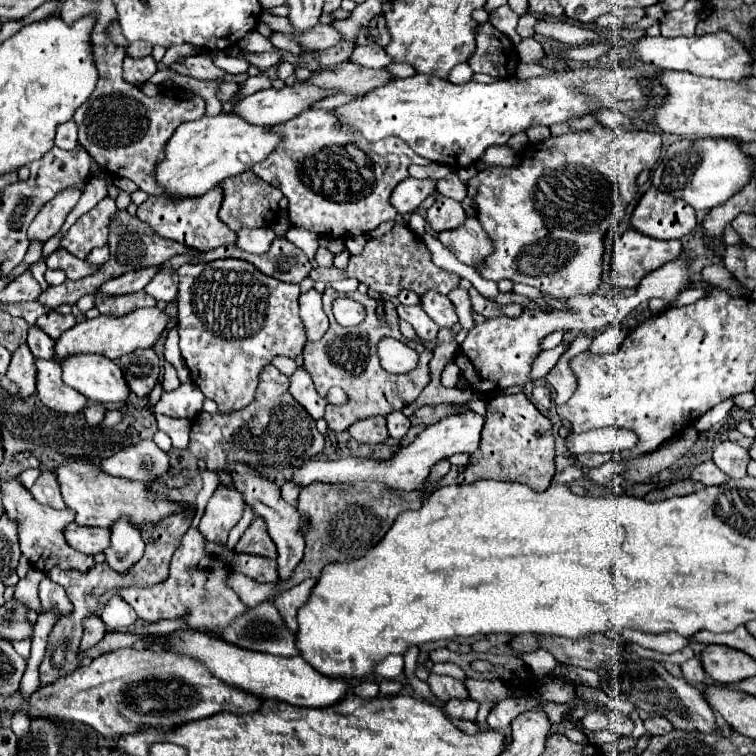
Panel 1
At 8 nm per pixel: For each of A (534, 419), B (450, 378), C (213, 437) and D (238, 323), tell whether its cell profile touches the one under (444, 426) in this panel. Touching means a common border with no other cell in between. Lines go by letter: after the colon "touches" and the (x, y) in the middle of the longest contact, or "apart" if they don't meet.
A: touches (480, 436)
B: apart
C: touches (298, 466)
D: apart

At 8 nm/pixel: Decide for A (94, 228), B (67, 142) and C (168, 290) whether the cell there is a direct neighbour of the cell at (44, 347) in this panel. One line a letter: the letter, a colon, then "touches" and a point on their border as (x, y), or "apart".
A: apart
B: apart
C: apart

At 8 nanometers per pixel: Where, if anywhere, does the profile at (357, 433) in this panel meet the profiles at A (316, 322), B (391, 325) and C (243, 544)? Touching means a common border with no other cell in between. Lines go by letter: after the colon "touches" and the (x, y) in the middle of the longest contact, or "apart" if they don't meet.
A: apart
B: touches (366, 417)
C: apart

